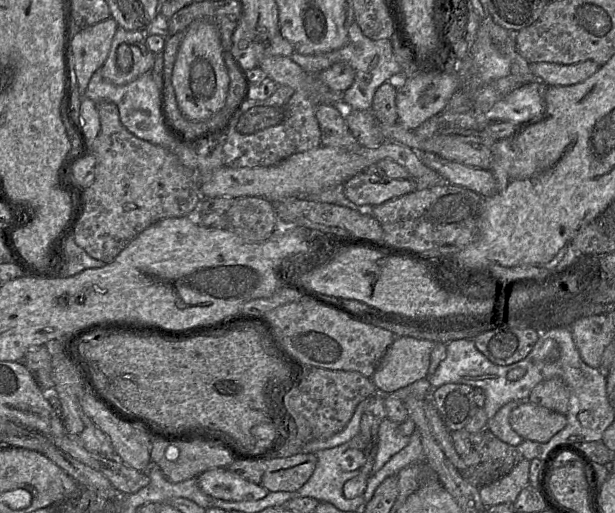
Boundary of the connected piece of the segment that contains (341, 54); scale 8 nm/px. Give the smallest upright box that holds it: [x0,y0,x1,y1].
[290,21,402,110]

